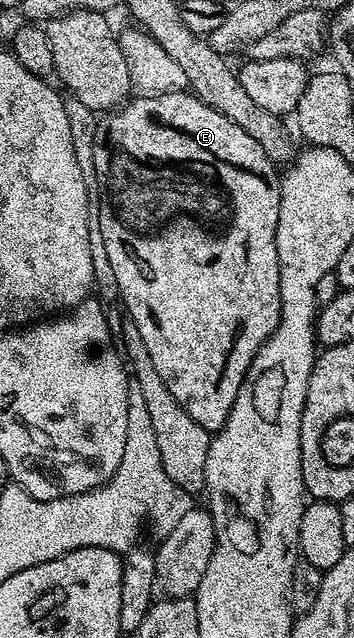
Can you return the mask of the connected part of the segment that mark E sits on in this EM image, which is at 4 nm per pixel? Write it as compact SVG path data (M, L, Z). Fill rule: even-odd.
M189 91L138 95L103 117L106 118L103 121L101 118L94 127L94 162L96 183L100 191L96 210L97 236L98 233L102 236L102 249L106 252L110 273L126 304L125 316L130 317L140 330L140 339L144 339L144 347L152 359L152 367L156 367L156 375L164 379L164 387L168 387L172 399L176 399L176 403L180 403L180 407L188 411L188 415L192 415L200 427L213 435L224 427L248 367L258 354L258 348L268 340L272 331L276 331L280 323L280 255L276 253L276 227L280 219L282 198L279 170L268 159L268 155L264 155L264 147L260 147L260 143L256 143L248 131L236 127L232 119L220 115L220 111L204 104Z

